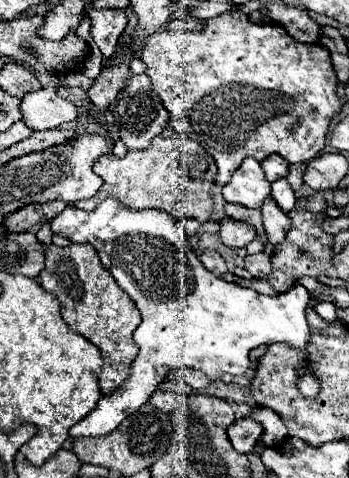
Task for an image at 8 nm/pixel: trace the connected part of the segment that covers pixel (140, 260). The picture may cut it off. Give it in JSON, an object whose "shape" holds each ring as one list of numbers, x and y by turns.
{"shape":[[106,198,96,210,88,212,76,206,66,206,54,220,52,232,62,234,70,242,88,242,96,248,102,264,110,270,118,286,132,298,142,314,142,322,134,332,134,340,140,346,136,360,132,362,130,376,122,388,114,390,112,396,102,396,96,408,70,428,70,436,104,436,112,432,124,418,136,412,148,402,150,394,164,380,168,370,194,368,204,372,210,380,220,380,222,376,244,376,250,368,250,352,262,344,284,342,294,350,306,348,310,342,310,330,306,320,306,306,310,302,310,292,296,284,286,294,264,296,252,288,242,288,236,282,226,282,214,276,202,266,194,250,188,246,180,224,162,210,130,210,116,198]]}

